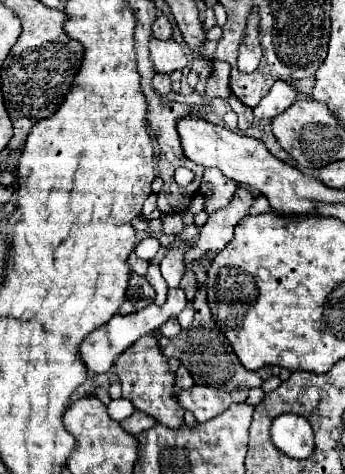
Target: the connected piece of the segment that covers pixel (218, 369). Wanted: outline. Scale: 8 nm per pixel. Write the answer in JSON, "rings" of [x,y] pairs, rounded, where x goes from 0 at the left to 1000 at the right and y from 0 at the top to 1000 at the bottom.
{"rings":[[[577,608],[571,620],[565,620],[565,671],[559,671],[554,692],[548,696],[530,696],[513,713],[461,709],[461,730],[467,730],[467,738],[472,738],[472,747],[484,755],[507,751],[530,772],[542,772],[542,781],[554,785],[565,810],[594,810],[594,814],[641,819],[652,827],[757,814],[791,789],[786,785],[786,772],[762,772],[762,776],[751,776],[739,785],[710,781],[710,772],[681,751],[664,717],[652,717],[646,700],[629,692],[612,658],[606,658],[594,608]]]}

